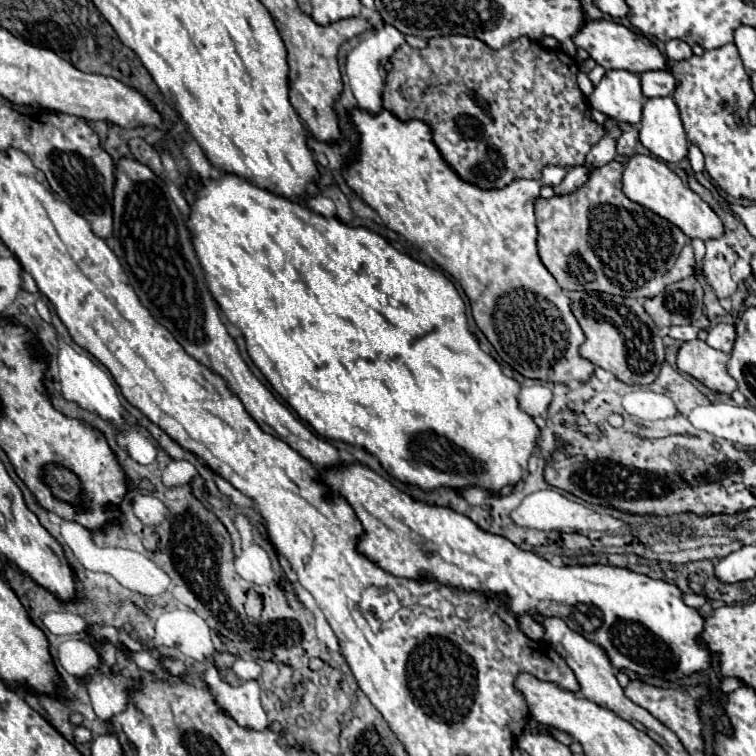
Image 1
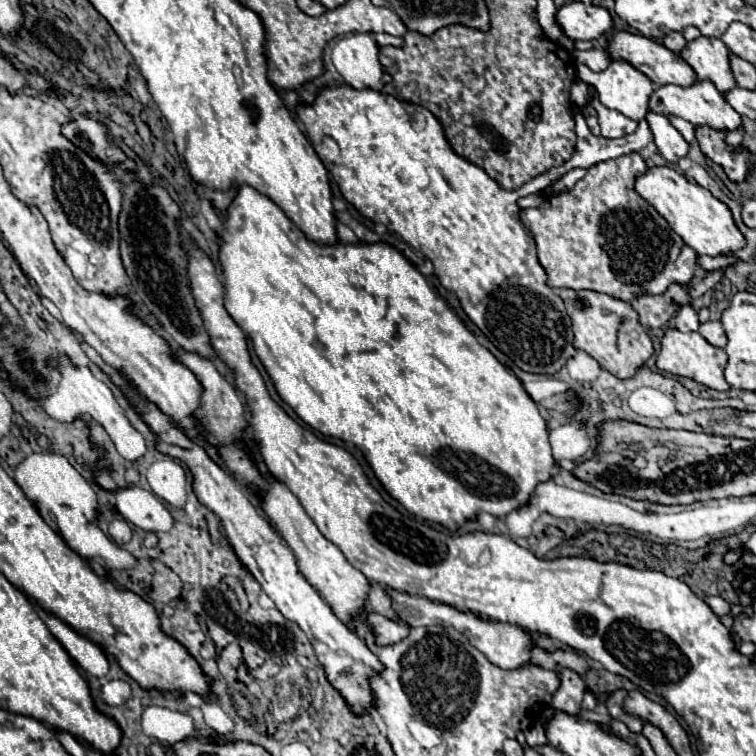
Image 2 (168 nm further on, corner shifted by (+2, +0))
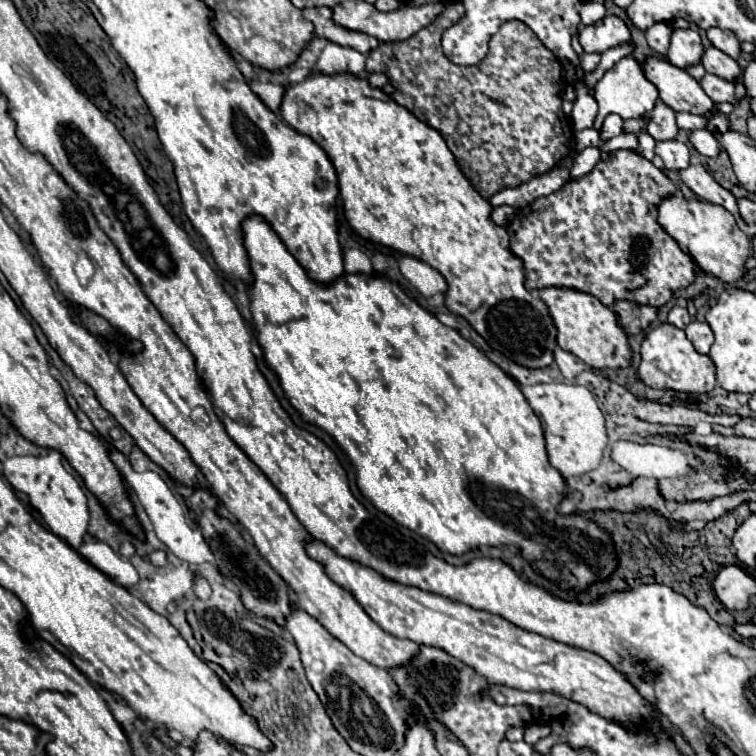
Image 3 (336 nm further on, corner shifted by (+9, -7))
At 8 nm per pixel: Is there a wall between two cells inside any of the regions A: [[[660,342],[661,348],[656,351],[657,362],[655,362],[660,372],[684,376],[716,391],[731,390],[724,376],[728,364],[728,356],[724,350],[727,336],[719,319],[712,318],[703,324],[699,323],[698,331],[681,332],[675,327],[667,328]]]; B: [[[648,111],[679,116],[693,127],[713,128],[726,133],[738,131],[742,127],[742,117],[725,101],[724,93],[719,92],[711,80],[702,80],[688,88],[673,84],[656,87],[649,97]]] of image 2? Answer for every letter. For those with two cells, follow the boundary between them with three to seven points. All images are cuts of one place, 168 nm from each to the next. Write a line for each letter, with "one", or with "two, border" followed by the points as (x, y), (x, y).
A: two, border (698, 330), (712, 345), (723, 348)
B: one

